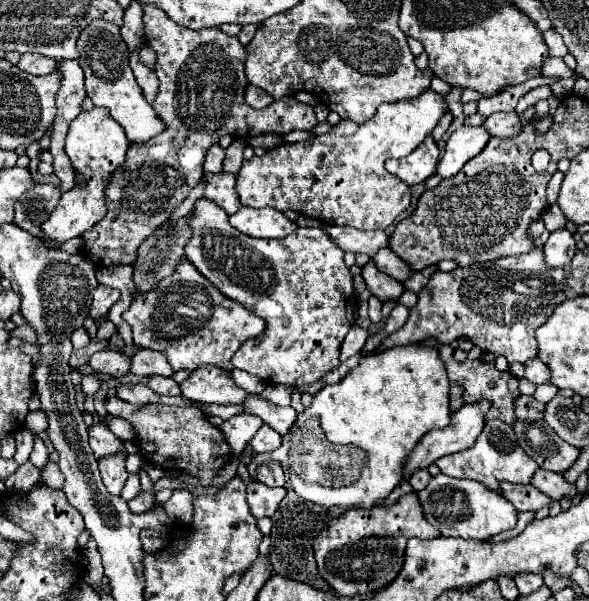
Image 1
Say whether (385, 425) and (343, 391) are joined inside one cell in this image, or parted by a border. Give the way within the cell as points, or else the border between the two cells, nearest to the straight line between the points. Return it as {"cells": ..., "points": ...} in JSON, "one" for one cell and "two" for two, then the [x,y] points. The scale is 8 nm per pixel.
{"cells":"one","points":[[366,403]]}

